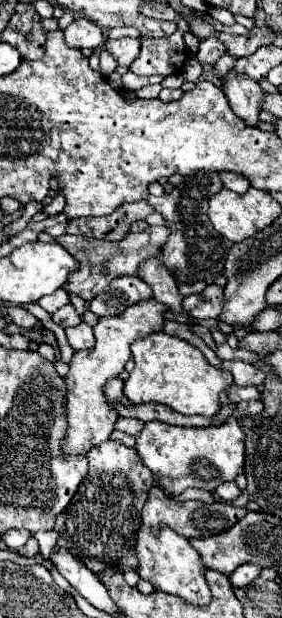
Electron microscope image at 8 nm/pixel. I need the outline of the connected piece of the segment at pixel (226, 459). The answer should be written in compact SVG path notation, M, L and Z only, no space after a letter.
M260 400L240 402L234 415L218 427L176 427L162 421L150 421L136 435L136 453L144 467L148 467L158 485L168 495L180 495L188 487L214 491L220 483L232 481L244 469L244 431L240 427L243 416L259 414L264 408Z

